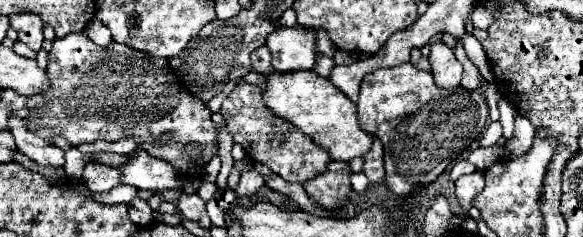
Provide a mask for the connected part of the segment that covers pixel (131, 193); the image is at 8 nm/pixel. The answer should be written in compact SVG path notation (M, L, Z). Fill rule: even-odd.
M119 184L117 188L113 188L113 190L105 192L105 194L93 194L93 196L95 196L99 202L105 202L105 204L119 204L119 202L129 204L131 200L139 198L137 194L139 194L139 188L129 188L129 186L125 186L125 184Z

